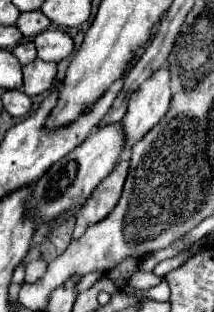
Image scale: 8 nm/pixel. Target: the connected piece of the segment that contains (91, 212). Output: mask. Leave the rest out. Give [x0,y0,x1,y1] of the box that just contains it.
[73,159,129,239]

